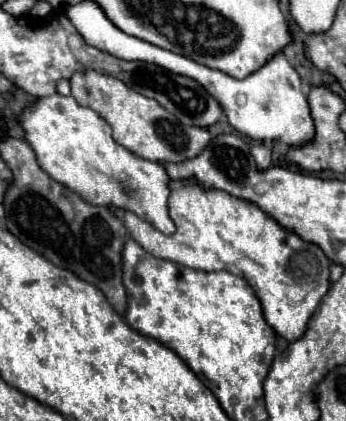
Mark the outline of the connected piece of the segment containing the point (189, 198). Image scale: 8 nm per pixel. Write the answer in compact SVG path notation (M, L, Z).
M170 181L170 191L168 207L170 217L176 223L174 235L156 231L150 223L130 211L112 211L124 221L132 239L154 257L170 259L200 271L224 269L246 279L262 303L268 325L288 341L298 339L330 287L330 259L322 253L322 249L284 231L256 205L240 201L224 191L206 191L194 181Z

